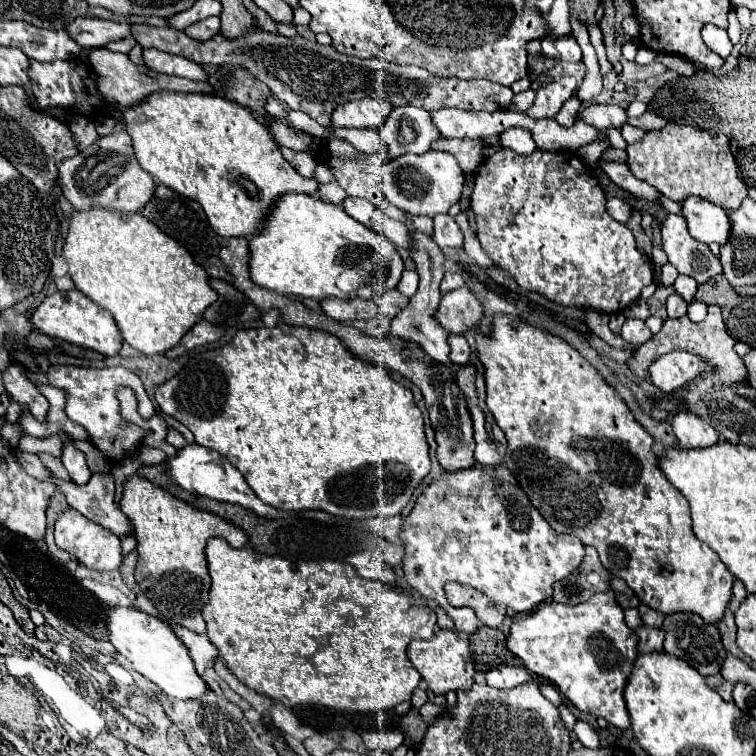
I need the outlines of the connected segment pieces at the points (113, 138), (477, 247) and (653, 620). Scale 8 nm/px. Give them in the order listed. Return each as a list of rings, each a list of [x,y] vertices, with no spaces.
[[[125,130],[99,136],[91,146],[81,150],[79,156],[67,158],[59,166],[59,186],[75,210],[89,210],[99,204],[117,212],[141,212],[155,192],[155,182],[151,174],[139,166],[131,136]]]
[[[461,210],[455,220],[457,220],[457,224],[459,224],[459,228],[461,228],[463,236],[465,236],[465,244],[463,244],[465,254],[467,254],[473,262],[477,262],[479,266],[483,266],[483,268],[493,266],[493,262],[489,260],[489,256],[483,252],[483,248],[481,248],[481,244],[479,244],[479,240],[477,240],[475,230],[467,224],[467,210]]]
[[[639,604],[637,606],[637,610],[639,610],[639,616],[641,616],[641,620],[645,622],[645,626],[653,626],[653,628],[659,628],[661,624],[663,624],[663,614],[659,614],[657,610],[651,610],[647,604]]]

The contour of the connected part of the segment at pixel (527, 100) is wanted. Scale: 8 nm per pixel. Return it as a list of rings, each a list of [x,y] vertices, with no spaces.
[[[527,90],[527,92],[521,92],[521,94],[515,94],[513,98],[513,104],[511,104],[511,110],[517,110],[517,112],[527,112],[535,102],[535,90]]]

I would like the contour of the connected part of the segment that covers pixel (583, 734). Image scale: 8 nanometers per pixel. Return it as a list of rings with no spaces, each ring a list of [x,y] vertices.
[[[577,720],[573,732],[575,732],[575,736],[579,738],[579,742],[583,746],[587,746],[587,748],[599,748],[599,736],[597,736],[597,732],[589,724],[585,724],[583,720]]]

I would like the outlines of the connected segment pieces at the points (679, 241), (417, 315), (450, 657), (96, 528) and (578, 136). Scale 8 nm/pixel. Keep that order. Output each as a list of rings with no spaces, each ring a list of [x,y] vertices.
[[[669,214],[661,226],[663,250],[669,256],[669,262],[677,268],[679,274],[691,276],[697,284],[705,284],[713,276],[723,272],[723,266],[717,256],[709,250],[707,244],[701,244],[691,238],[687,224],[679,214]]]
[[[411,230],[411,236],[415,236],[415,250],[409,250],[409,256],[411,260],[415,262],[417,266],[417,274],[419,274],[419,288],[417,292],[411,296],[411,302],[405,310],[401,310],[393,322],[391,322],[391,334],[393,336],[399,336],[399,338],[405,338],[405,340],[413,340],[417,342],[433,360],[445,364],[449,370],[453,370],[451,366],[451,360],[449,360],[449,344],[447,344],[447,332],[439,326],[439,322],[433,318],[433,312],[437,310],[439,306],[439,300],[441,300],[441,292],[439,292],[439,284],[443,280],[443,262],[445,262],[445,252],[435,246],[433,238],[423,234],[423,232],[417,232],[417,230]]]
[[[439,630],[429,640],[413,640],[407,646],[407,656],[413,666],[419,670],[423,680],[427,682],[429,690],[435,694],[447,694],[449,690],[467,690],[473,684],[475,668],[469,650],[469,642],[461,638],[457,632]]]
[[[67,508],[57,516],[55,544],[61,550],[73,554],[83,566],[89,566],[93,570],[115,570],[121,566],[121,560],[123,560],[119,538],[115,534],[111,534],[107,528],[87,522],[87,518],[81,512],[75,512],[73,508]]]
[[[529,118],[529,132],[541,150],[577,150],[597,138],[597,130],[593,126],[575,122],[571,128],[563,128],[553,118]]]

